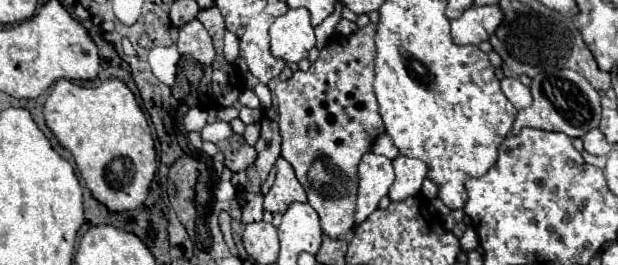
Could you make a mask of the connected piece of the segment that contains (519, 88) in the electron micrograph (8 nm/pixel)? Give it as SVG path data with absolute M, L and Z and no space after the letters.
M513 77L501 79L501 91L505 93L505 97L507 97L517 109L525 109L525 107L529 107L531 101L533 101L531 91L529 91L519 79L513 79Z

